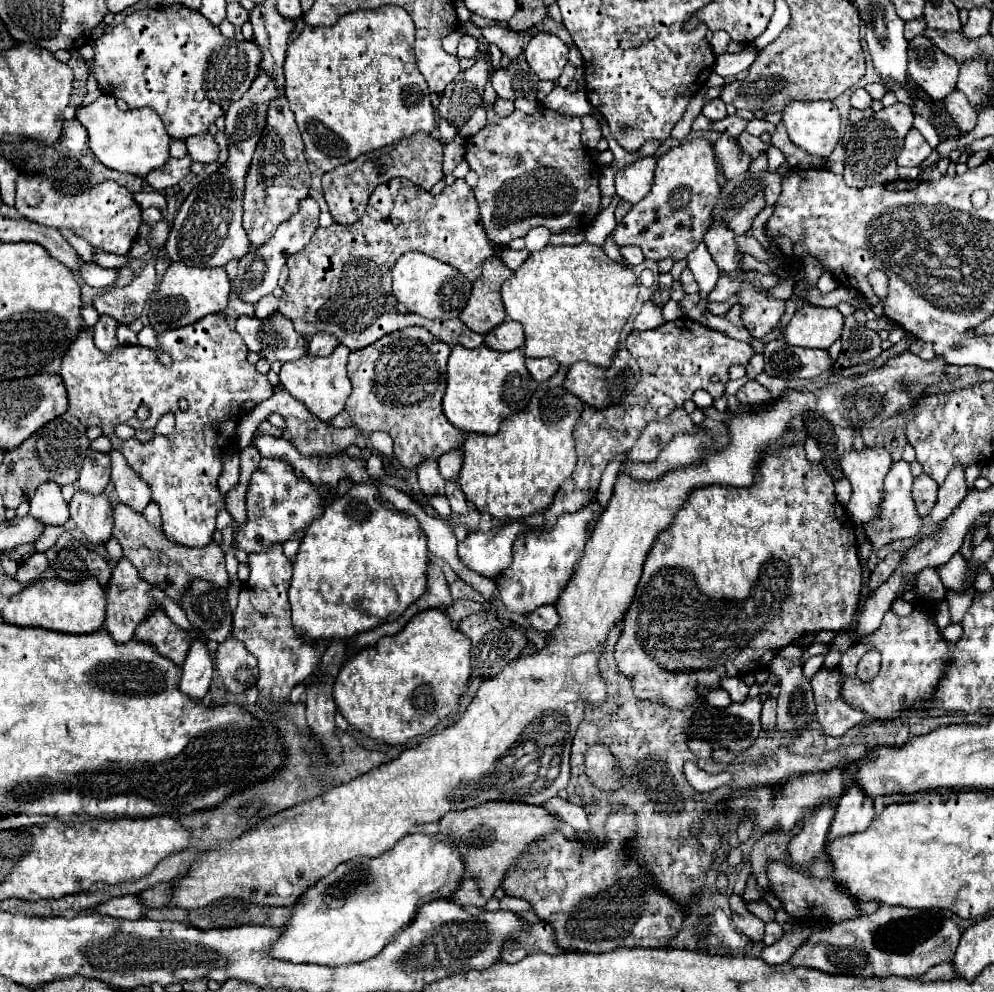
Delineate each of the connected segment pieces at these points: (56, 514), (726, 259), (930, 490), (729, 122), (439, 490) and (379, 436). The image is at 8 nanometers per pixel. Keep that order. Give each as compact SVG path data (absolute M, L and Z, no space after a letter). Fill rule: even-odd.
M52 481L40 485L30 499L30 515L42 525L64 525L68 521L68 503L60 493L60 485L52 485Z
M716 223L704 235L704 243L706 243L708 251L712 253L716 265L720 267L720 271L724 271L726 275L732 275L732 277L742 275L740 271L736 271L740 255L738 255L736 245L734 245L734 233L724 223Z
M926 473L920 475L914 481L912 497L914 497L916 511L920 513L920 517L926 517L930 513L930 509L934 507L934 503L936 503L936 491L938 491L936 481L932 481L932 477L928 477Z
M737 115L726 116L724 119L712 123L710 130L713 130L713 127L724 127L724 132L727 133L730 137L737 139L741 133L745 130L748 120L740 118Z
M424 461L418 469L418 483L420 483L420 491L426 495L426 497L432 497L432 495L444 495L444 487L446 487L446 481L442 479L440 471L438 471L438 463L436 461Z
M372 433L370 435L370 439L372 439L372 447L374 447L374 451L378 451L378 453L382 453L388 461L392 461L392 439L388 437L388 433Z

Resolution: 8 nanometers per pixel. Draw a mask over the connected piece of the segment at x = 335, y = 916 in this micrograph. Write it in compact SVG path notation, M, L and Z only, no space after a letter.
M412 833L402 837L392 849L384 851L378 857L356 857L352 861L346 861L338 865L332 873L316 881L304 897L298 897L296 903L292 903L292 913L288 917L288 923L280 927L278 939L272 943L272 949L268 953L276 959L292 961L292 963L316 963L316 965L348 965L366 961L370 957L376 957L394 937L404 931L422 903L440 899L440 897L452 897L454 891L460 887L460 881L464 877L464 859L460 857L460 851L452 845L448 839L430 837L424 833Z

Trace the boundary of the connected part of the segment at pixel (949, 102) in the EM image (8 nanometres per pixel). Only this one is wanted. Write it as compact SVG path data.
M954 89L946 99L944 99L946 111L950 113L950 117L956 121L956 125L960 127L960 131L972 131L978 119L976 109L970 105L970 101L964 97L964 93L960 93L958 89Z

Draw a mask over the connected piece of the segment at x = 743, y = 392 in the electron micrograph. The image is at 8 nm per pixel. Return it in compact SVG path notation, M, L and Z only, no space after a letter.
M748 381L738 393L736 393L738 401L742 405L750 405L750 407L762 407L766 403L772 401L772 395L768 393L768 389L764 389L758 381Z

